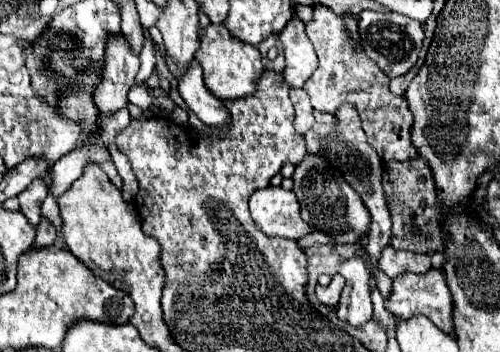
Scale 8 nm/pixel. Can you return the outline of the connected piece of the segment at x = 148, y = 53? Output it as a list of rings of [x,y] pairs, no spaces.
[[[145,38],[143,48],[141,48],[141,54],[139,54],[139,60],[141,60],[141,68],[137,72],[137,82],[133,86],[143,84],[153,74],[153,70],[155,70],[155,62],[157,60],[155,60],[155,46],[153,46],[153,40],[151,38]]]

